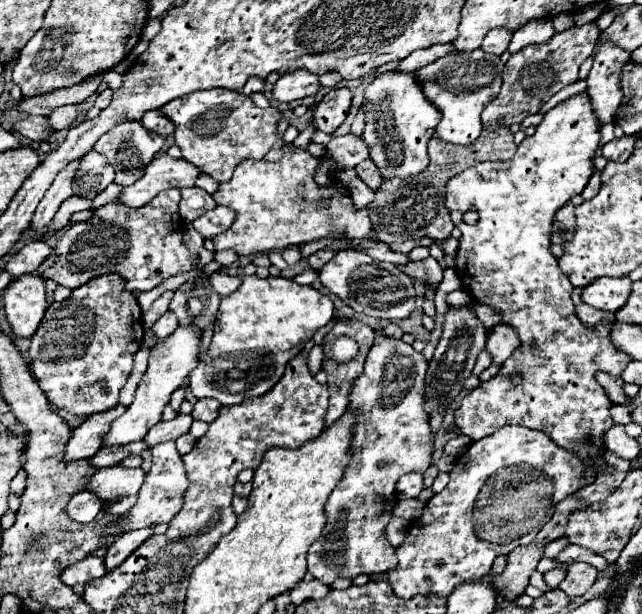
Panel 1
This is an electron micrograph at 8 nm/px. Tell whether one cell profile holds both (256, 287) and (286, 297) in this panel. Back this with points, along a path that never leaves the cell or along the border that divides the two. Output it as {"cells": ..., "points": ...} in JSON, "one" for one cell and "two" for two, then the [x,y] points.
{"cells":"one","points":[[266,289]]}

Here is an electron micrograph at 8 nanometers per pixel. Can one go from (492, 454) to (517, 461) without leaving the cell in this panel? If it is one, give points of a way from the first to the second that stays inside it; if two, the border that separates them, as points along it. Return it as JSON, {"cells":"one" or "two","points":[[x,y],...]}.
{"cells":"one","points":[[497,453]]}

